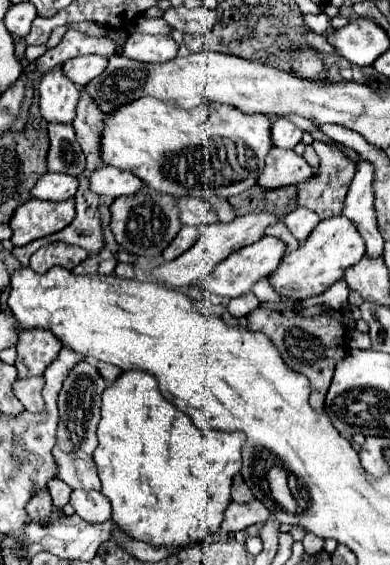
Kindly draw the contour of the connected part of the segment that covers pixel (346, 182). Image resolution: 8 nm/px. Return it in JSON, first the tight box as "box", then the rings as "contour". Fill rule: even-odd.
{"box":[298,141,356,219],"contour":[[[314,141],[312,143],[318,157],[320,157],[320,167],[318,171],[312,175],[312,179],[304,181],[298,185],[298,199],[300,199],[300,205],[318,213],[320,219],[330,219],[330,217],[336,217],[340,215],[340,207],[344,203],[344,195],[348,193],[348,187],[350,187],[350,181],[352,181],[352,175],[356,171],[356,163],[346,157],[340,149],[336,149],[334,145],[330,143],[322,143],[322,141]]]}

